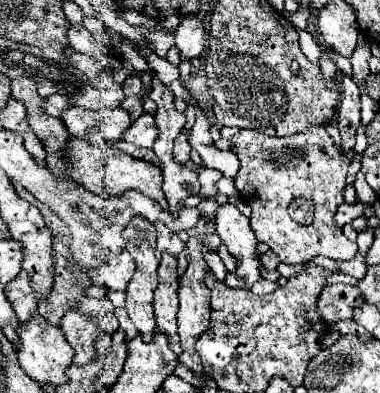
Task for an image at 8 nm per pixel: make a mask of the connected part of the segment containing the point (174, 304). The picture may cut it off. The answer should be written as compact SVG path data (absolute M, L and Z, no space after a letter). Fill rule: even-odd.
M163 252L163 258L161 258L161 264L159 264L159 270L157 270L157 276L159 276L159 286L155 290L155 320L157 320L157 326L161 328L161 332L165 332L165 336L169 338L169 342L179 342L179 336L177 336L177 310L179 310L179 300L177 300L177 258L169 256Z

